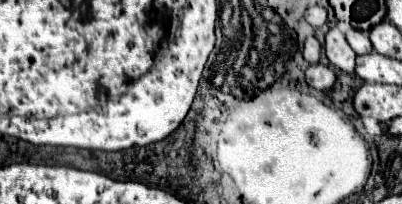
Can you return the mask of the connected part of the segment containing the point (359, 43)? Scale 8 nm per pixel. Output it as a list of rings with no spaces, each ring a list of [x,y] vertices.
[[[346,27],[344,35],[346,35],[350,47],[356,51],[356,55],[366,55],[366,53],[374,51],[372,45],[370,45],[368,35],[366,35],[364,31],[358,31],[358,29],[354,29],[354,27]]]

